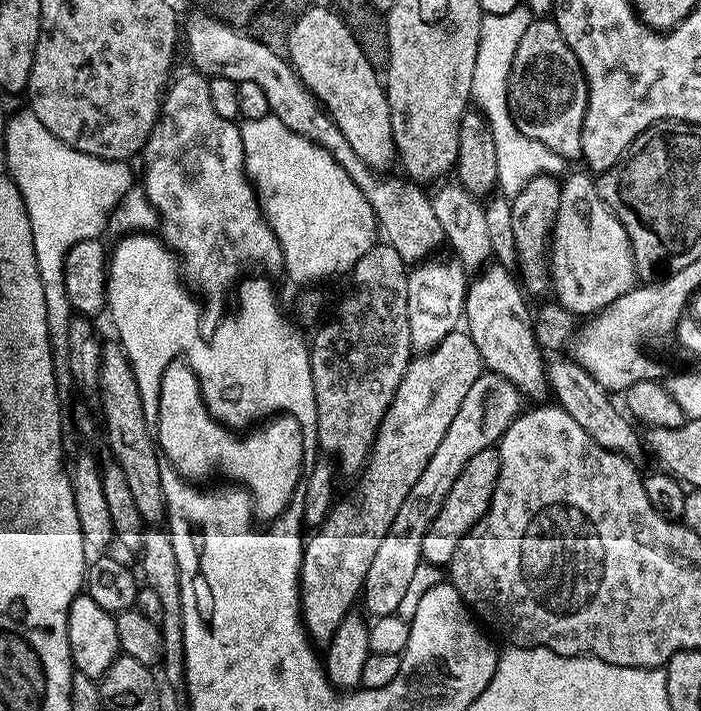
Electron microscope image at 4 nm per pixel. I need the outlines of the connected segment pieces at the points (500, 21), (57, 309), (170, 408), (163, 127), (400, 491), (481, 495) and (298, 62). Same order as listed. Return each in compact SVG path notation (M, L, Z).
M521 6L506 14L487 14L481 19L478 59L474 62L472 79L471 103L490 122L490 131L494 134L498 153L496 183L499 191L509 198L517 196L534 178L556 176L566 168L566 161L554 150L550 150L542 142L534 142L534 138L526 138L526 134L522 134L522 130L514 126L514 118L510 114L508 79L514 66L514 54L518 54L518 42L522 42L526 26L530 26L534 19L533 13L528 13L526 8Z
M21 110L7 117L4 128L3 163L8 166L30 218L34 238L34 258L38 278L42 278L42 298L46 298L46 326L52 347L52 365L56 375L56 393L62 402L68 402L74 392L70 366L70 326L74 309L66 294L64 263L66 254L78 242L103 237L108 219L118 206L122 194L134 186L127 163L103 160L66 146L30 110Z
M178 358L174 362L170 362L170 366L166 366L166 370L162 374L162 386L160 387L160 393L158 394L158 418L154 421L154 439L158 445L159 451L162 453L163 459L167 463L172 465L172 469L177 472L178 475L184 477L189 482L204 482L211 472L225 472L229 476L229 481L235 482L239 487L246 489L252 496L252 510L255 519L260 522L271 522L277 520L279 516L286 511L288 503L291 502L292 496L302 484L302 477L306 472L306 464L304 468L304 451L306 451L306 445L302 438L302 426L292 416L287 414L277 414L271 418L265 419L259 426L253 427L251 430L245 431L243 434L237 434L231 428L225 428L223 424L220 424L216 420L215 415L208 409L206 402L202 398L202 390L200 389L200 383L198 378L194 374L194 370L183 359Z
M188 70L185 76L180 76L177 80L175 77L171 81L170 87L164 93L164 98L160 106L160 117L156 120L154 130L148 135L148 142L142 149L142 157L144 156L144 181L142 181L142 187L146 198L150 198L154 210L160 215L160 223L158 225L159 235L178 257L178 263L182 269L183 283L197 297L203 298L205 296L209 300L209 310L216 312L220 308L220 303L227 298L228 291L231 288L233 291L237 281L247 273L244 272L247 268L252 268L257 264L258 267L265 268L265 270L260 269L265 273L276 271L279 273L284 267L284 252L280 249L280 242L274 230L268 225L267 218L264 217L264 209L260 206L260 198L257 196L256 190L252 187L248 174L244 170L244 143L240 137L240 124L222 118L222 114L218 114L218 110L214 110L213 104L210 103L208 82L209 77L195 70Z
M464 330L446 334L446 338L442 338L436 348L417 355L409 363L406 374L378 426L364 470L355 481L356 489L341 500L339 497L338 502L333 503L328 511L328 517L304 541L304 553L300 563L300 619L303 620L304 630L313 645L327 646L334 638L338 626L342 626L342 622L355 609L352 607L355 604L357 607L364 591L370 562L374 562L374 554L378 551L382 538L386 538L390 522L394 522L394 514L398 514L402 502L406 502L406 494L410 494L414 482L422 478L422 470L426 470L430 458L434 458L434 450L438 450L450 422L454 422L454 414L458 414L458 406L462 406L462 398L466 398L466 393L470 391L470 386L474 386L481 371L482 361L478 346L474 346Z
M495 447L482 450L466 462L458 482L450 490L438 518L430 526L426 538L422 542L422 557L432 564L451 565L452 555L460 539L468 533L486 514L490 502L494 498L494 488L500 473L500 453Z
M328 8L306 9L288 32L286 56L301 82L320 101L338 130L342 130L350 150L373 172L387 173L391 169L388 167L398 160L388 94L381 77L376 77L377 69L367 60L341 13Z

